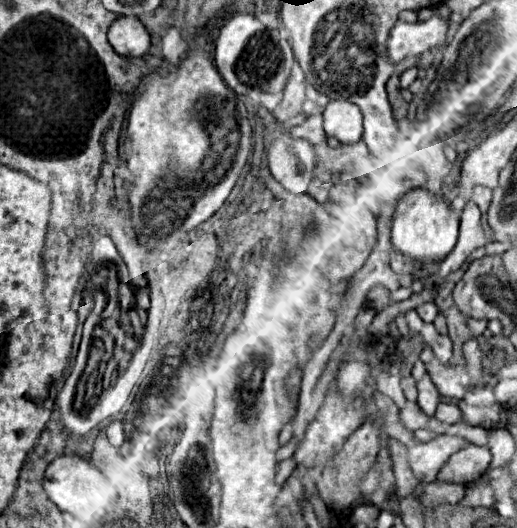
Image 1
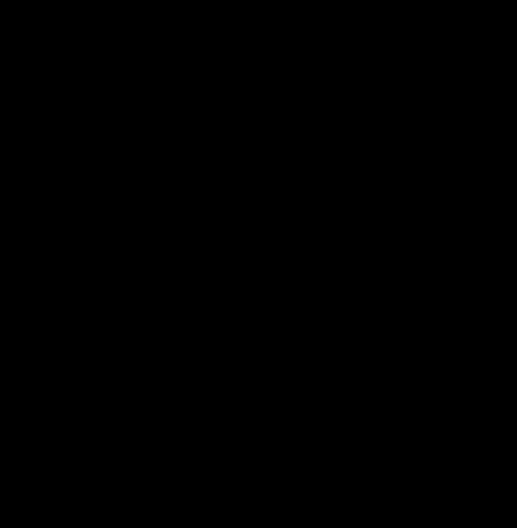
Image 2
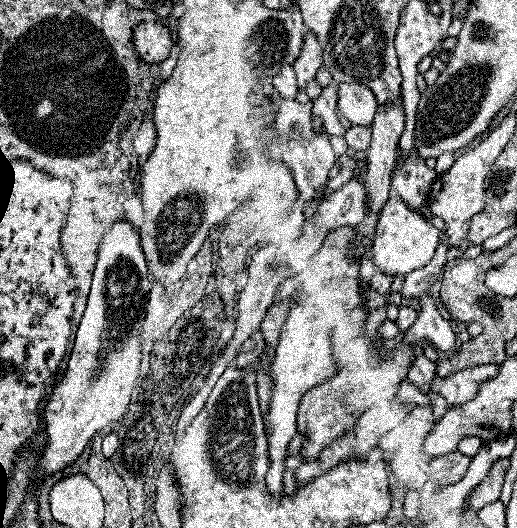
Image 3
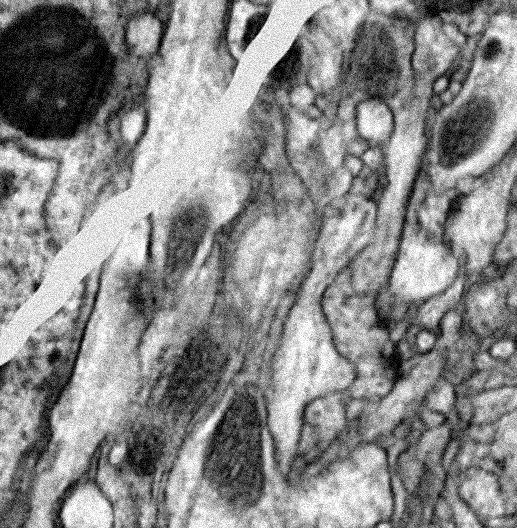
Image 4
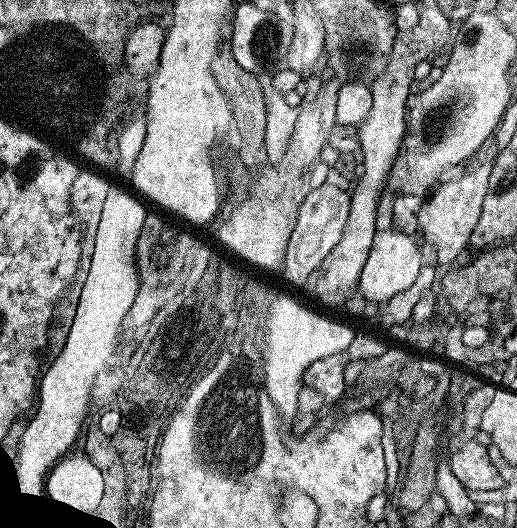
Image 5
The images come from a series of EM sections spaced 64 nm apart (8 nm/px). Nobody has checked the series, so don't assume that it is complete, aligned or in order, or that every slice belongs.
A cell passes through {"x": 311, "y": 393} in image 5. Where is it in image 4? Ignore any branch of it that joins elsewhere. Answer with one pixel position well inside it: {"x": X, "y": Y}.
{"x": 309, "y": 441}

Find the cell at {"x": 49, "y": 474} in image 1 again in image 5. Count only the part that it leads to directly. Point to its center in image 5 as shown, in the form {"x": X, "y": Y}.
{"x": 75, "y": 485}

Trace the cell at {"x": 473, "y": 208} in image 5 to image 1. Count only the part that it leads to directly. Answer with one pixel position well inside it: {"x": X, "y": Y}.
{"x": 482, "y": 167}

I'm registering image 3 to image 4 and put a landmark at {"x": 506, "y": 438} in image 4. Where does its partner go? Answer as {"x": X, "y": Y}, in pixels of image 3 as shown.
{"x": 490, "y": 420}

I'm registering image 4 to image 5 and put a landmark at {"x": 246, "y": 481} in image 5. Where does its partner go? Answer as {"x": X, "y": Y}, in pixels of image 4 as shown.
{"x": 248, "y": 515}

